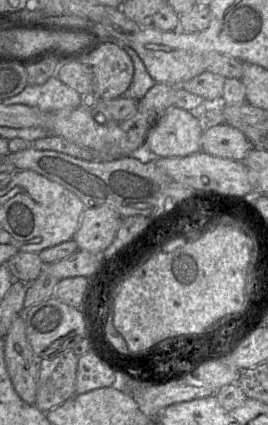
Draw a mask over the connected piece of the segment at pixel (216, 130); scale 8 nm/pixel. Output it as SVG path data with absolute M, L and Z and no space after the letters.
M229 124L206 125L201 137L201 150L220 158L243 161L252 149L247 137Z

